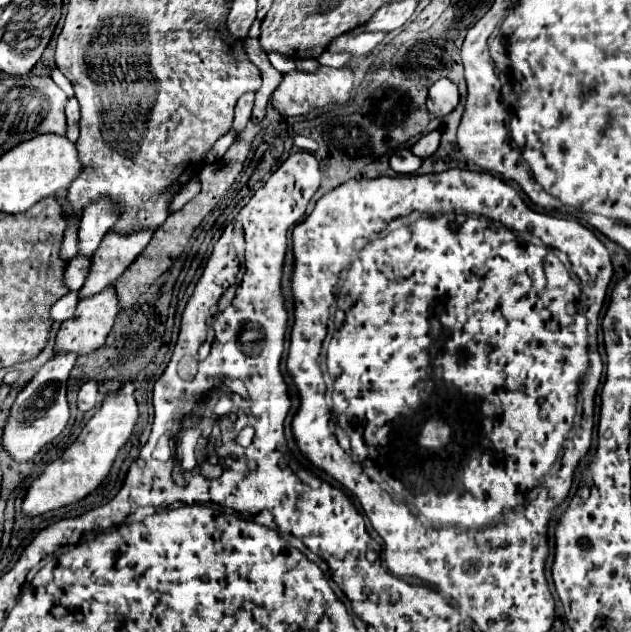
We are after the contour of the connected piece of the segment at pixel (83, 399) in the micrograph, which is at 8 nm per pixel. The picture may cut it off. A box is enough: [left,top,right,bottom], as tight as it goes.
[77,381,97,411]

